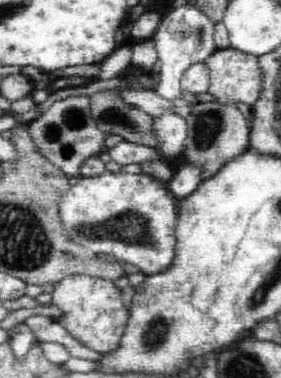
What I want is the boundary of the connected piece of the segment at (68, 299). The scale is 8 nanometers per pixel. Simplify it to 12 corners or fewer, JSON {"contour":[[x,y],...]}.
{"contour":[[65,276],[50,304],[70,336],[117,350],[131,310],[113,280]]}

